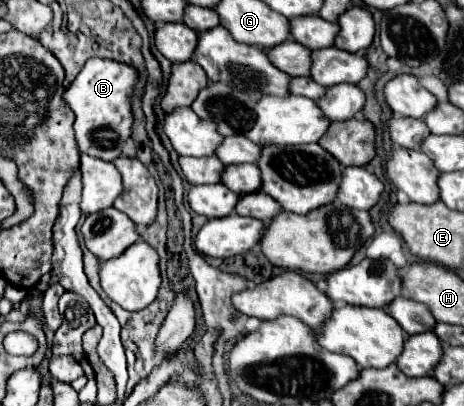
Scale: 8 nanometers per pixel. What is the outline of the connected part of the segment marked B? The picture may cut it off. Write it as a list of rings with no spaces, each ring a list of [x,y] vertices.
[[[92,58],[88,60],[74,82],[64,92],[64,102],[74,112],[74,134],[76,144],[82,154],[100,158],[100,160],[114,160],[120,156],[124,142],[130,138],[130,94],[136,82],[136,70],[128,64],[120,64],[114,60]]]

